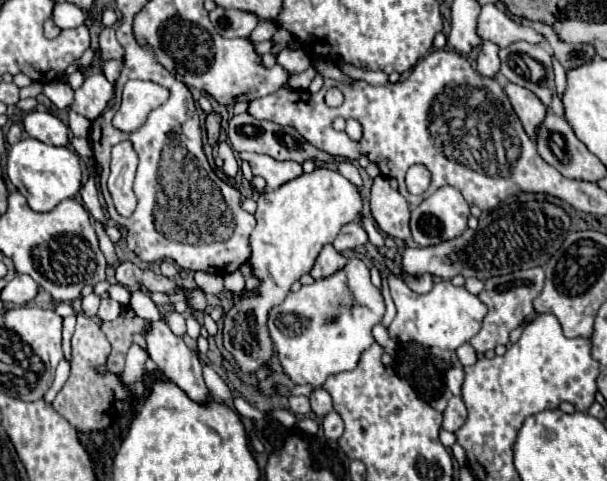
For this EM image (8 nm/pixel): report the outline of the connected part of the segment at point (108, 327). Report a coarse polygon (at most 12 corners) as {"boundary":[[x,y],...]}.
{"boundary":[[118,316],[100,328],[112,344],[108,360],[98,372],[120,376],[134,334],[144,334],[150,324],[138,316]]}

